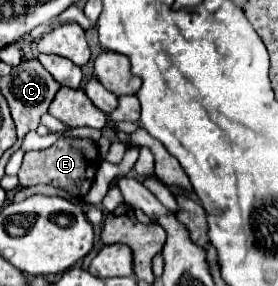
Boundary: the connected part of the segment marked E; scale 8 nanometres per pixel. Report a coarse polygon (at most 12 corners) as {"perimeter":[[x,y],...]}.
{"perimeter":[[90,139],[26,151],[20,185],[52,183],[82,199],[100,165]]}

